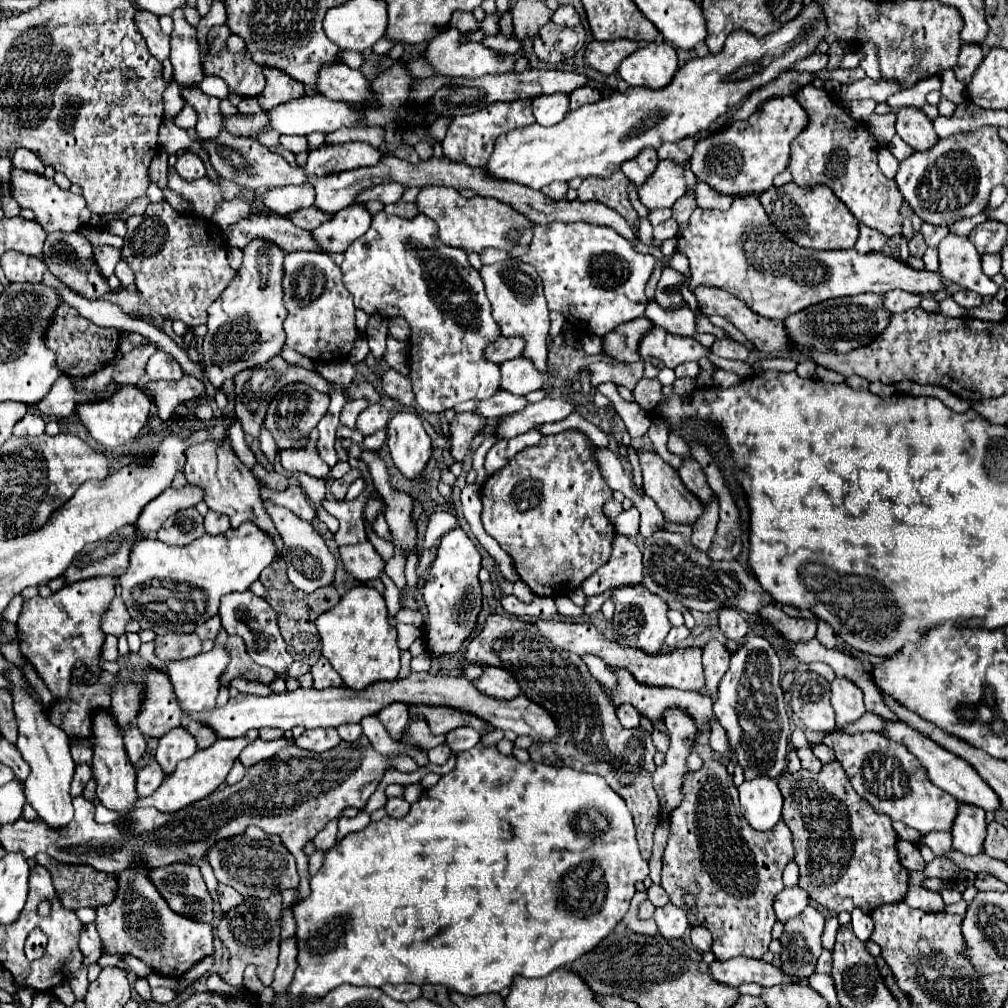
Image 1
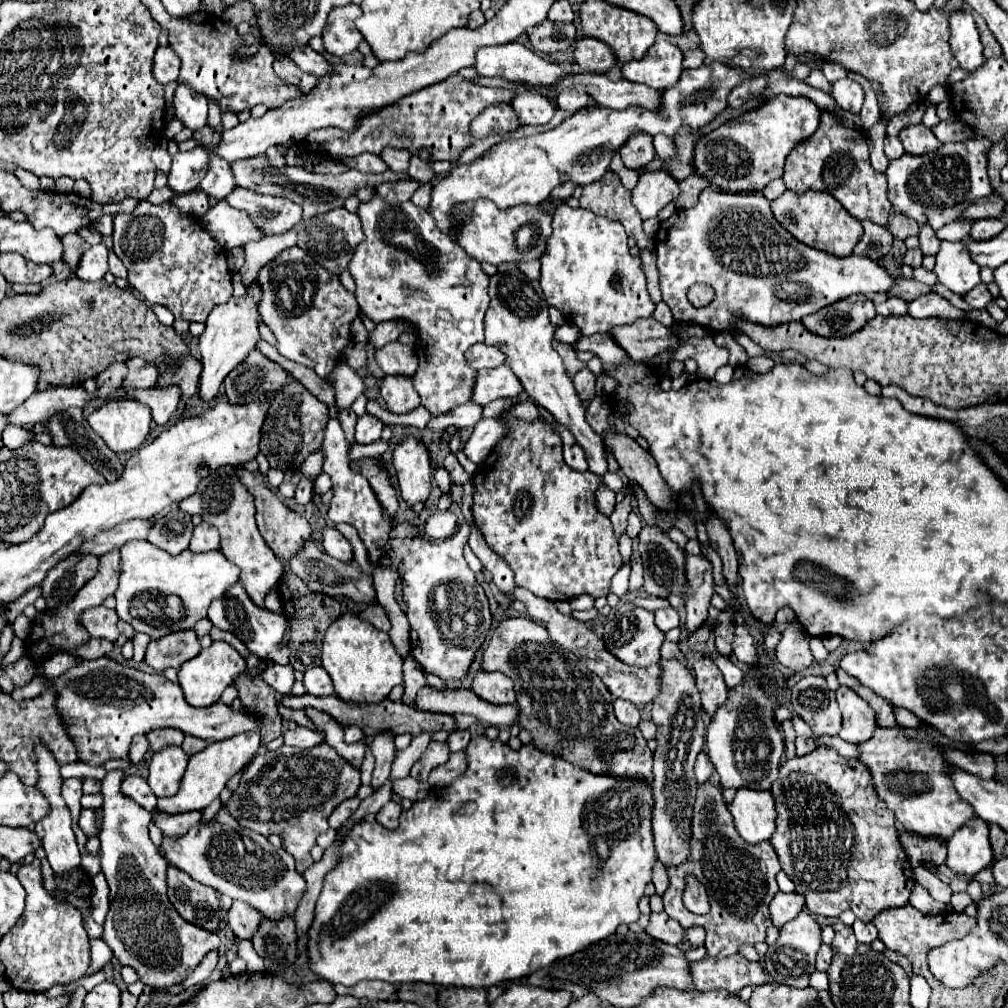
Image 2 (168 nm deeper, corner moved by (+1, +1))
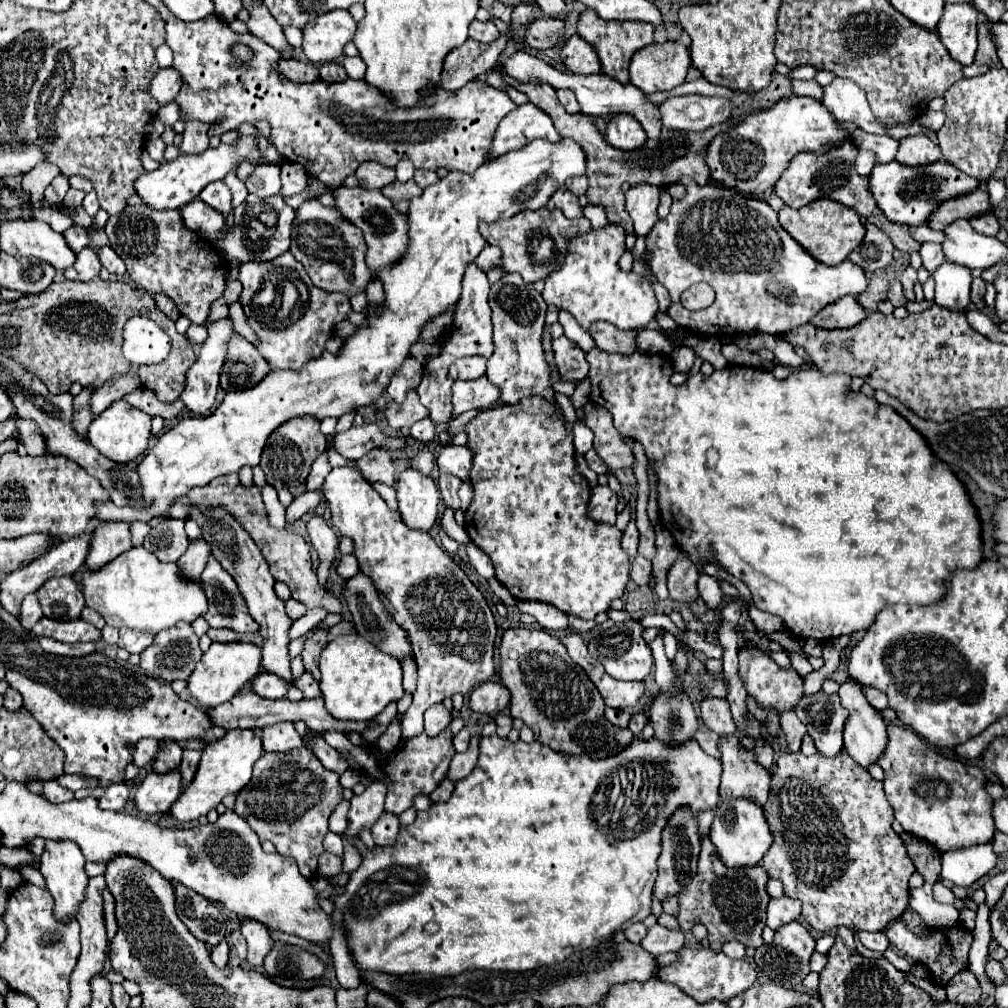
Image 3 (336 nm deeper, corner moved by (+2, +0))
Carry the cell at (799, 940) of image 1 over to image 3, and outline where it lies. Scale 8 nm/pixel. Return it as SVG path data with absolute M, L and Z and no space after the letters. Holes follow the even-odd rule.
M788 922L786 926L782 926L780 930L776 930L774 946L762 944L756 950L754 962L774 984L790 988L790 990L796 990L796 988L800 988L802 980L810 972L810 956L814 952L814 946L816 946L816 942L810 936L810 932L808 932L806 926L802 926L800 922Z

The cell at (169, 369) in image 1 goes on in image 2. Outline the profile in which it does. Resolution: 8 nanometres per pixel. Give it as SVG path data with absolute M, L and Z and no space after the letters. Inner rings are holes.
M133 357L127 361L127 375L121 383L121 389L125 393L133 391L133 389L151 389L157 383L157 371L153 371L153 367L149 367L149 363L145 363L139 357Z

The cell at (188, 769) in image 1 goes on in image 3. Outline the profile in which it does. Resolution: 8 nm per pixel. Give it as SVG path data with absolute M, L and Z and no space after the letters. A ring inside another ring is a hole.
M236 728L230 730L224 738L210 742L202 752L202 760L198 764L194 780L172 804L170 814L180 822L190 822L198 820L200 816L206 816L212 808L216 808L222 802L226 794L238 794L238 790L250 782L252 766L260 758L260 754L262 754L262 740L254 734L254 730Z

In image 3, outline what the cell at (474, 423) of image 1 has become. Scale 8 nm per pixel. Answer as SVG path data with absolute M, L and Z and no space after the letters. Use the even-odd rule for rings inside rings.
M440 476L438 478L442 500L446 506L452 506L454 510L460 508L460 498L458 498L460 484L462 484L462 480L456 480L456 476Z

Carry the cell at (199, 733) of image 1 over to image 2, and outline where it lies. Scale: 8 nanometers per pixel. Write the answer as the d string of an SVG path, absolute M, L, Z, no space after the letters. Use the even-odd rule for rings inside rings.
M189 735L189 737L185 737L185 741L183 741L183 745L181 745L181 747L183 747L183 751L187 753L187 757L191 757L191 755L195 755L197 751L205 749L205 747L207 747L207 743Z

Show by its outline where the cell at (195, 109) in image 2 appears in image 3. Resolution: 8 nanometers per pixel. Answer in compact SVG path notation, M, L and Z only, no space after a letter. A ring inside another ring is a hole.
M184 120L184 138L180 144L182 154L200 154L204 148L208 148L208 126L200 124L200 120Z

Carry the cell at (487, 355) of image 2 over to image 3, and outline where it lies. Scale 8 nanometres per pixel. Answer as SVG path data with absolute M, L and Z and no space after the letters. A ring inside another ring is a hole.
M466 356L466 358L460 358L456 360L452 366L450 366L450 378L454 380L474 380L474 378L480 378L484 376L486 372L486 356Z

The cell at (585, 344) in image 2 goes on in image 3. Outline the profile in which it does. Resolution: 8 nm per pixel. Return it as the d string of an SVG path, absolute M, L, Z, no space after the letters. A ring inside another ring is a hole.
M566 336L552 342L556 354L556 368L564 380L584 380L584 350L572 344Z

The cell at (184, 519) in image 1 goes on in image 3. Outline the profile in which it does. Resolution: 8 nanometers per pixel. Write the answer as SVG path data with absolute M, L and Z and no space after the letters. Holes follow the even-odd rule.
M164 518L144 538L144 548L154 552L160 562L176 562L188 548L188 536L184 532L184 520Z

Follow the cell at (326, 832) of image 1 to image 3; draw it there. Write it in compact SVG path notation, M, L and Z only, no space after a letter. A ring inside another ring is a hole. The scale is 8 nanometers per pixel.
M328 832L326 838L324 838L324 850L332 852L332 854L336 854L336 856L342 856L342 850L344 850L344 846L342 846L342 838L340 838L338 834Z

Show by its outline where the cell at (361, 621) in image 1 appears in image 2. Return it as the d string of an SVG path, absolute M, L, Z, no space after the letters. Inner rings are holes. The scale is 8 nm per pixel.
M341 615L325 633L321 667L329 673L335 695L355 705L381 703L393 687L403 683L403 661L397 655L387 633L377 631L371 623L363 623L357 615Z

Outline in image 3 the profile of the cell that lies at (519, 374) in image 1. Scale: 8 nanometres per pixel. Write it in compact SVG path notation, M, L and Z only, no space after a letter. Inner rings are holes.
M486 376L470 380L470 382L456 380L452 386L452 392L454 392L452 416L458 416L458 414L472 410L472 408L488 408L490 404L500 400L500 388L496 388Z

